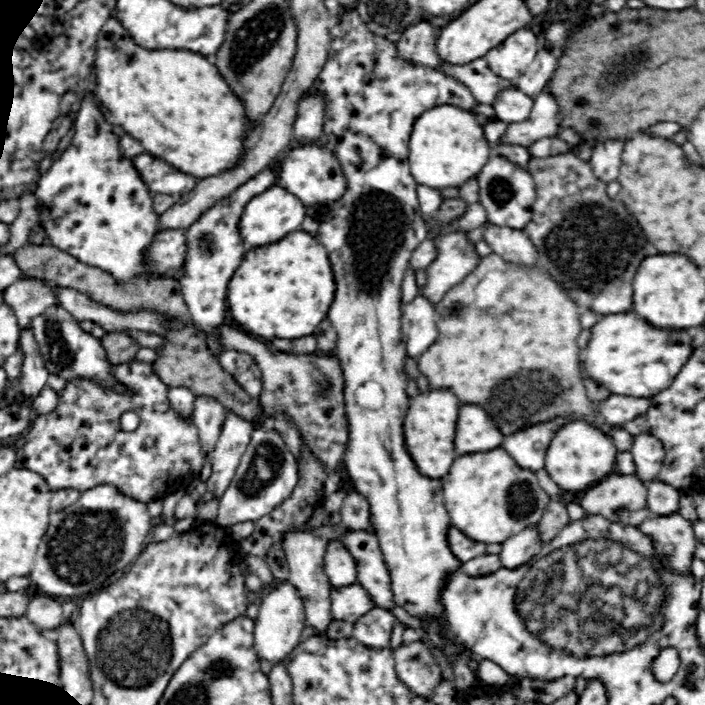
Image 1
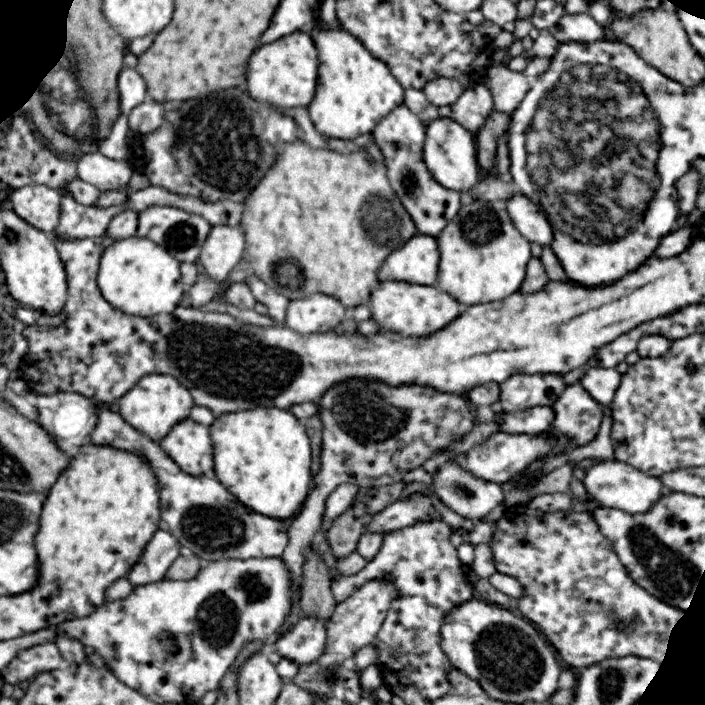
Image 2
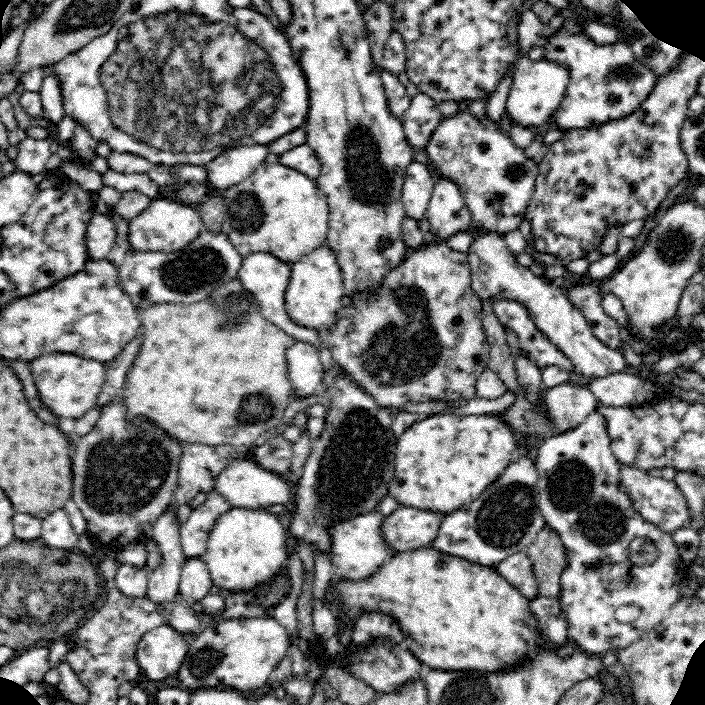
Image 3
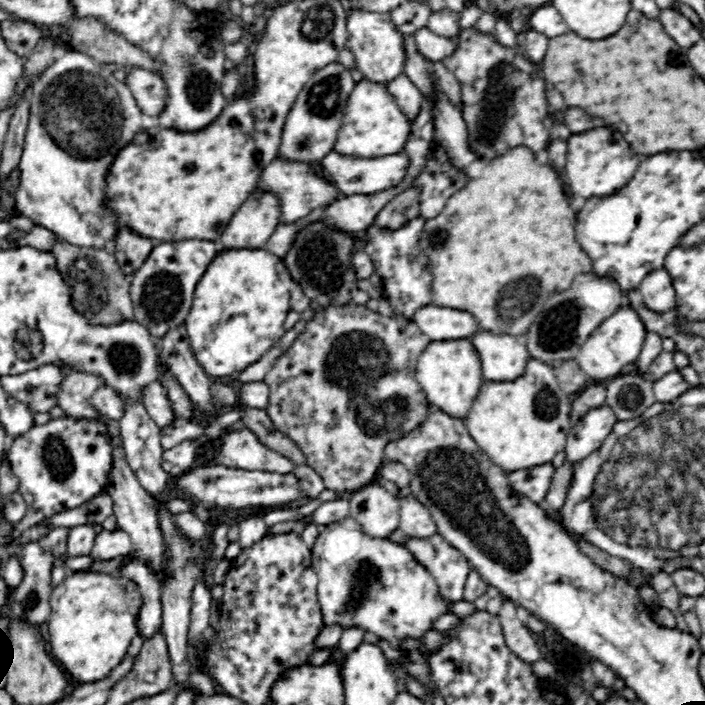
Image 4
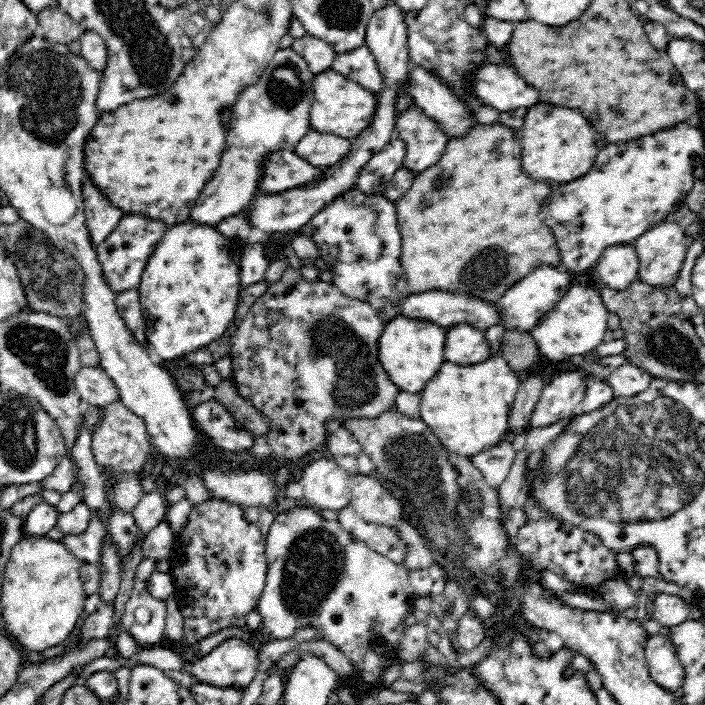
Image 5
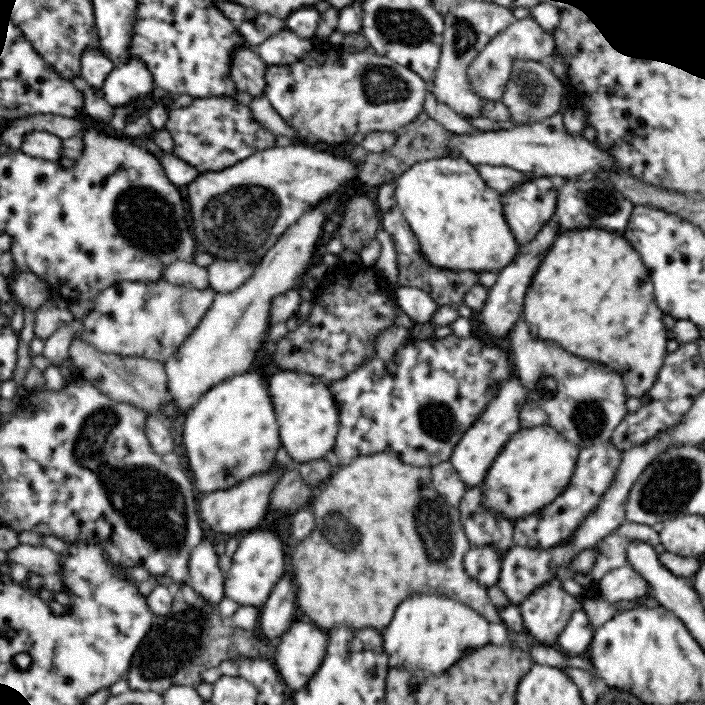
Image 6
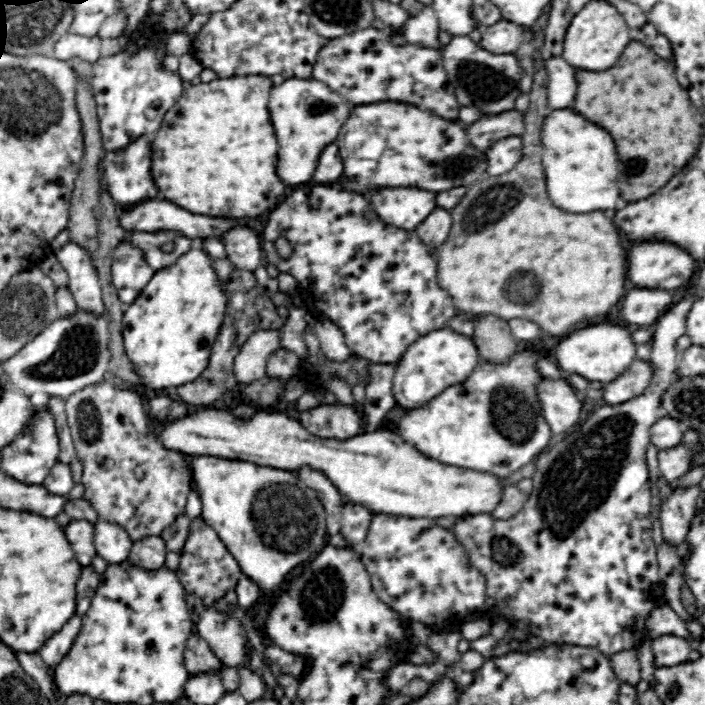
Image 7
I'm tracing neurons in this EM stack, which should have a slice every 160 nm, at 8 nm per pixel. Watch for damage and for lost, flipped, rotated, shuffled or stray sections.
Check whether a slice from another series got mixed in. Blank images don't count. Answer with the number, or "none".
none

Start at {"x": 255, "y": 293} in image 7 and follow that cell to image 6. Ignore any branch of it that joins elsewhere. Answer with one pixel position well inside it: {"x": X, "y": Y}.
{"x": 445, "y": 287}

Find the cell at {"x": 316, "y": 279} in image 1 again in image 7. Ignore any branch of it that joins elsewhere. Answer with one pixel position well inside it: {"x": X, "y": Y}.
{"x": 169, "y": 333}

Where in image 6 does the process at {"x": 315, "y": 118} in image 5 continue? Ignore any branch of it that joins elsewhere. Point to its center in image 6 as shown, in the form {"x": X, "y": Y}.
{"x": 533, "y": 466}

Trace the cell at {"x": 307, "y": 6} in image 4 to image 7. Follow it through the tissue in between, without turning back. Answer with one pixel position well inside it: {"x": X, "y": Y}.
{"x": 216, "y": 154}

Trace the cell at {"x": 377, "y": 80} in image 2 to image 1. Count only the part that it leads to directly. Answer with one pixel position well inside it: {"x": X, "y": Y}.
{"x": 631, "y": 357}

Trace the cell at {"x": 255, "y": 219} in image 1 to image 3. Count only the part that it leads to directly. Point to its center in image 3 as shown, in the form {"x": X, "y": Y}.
{"x": 405, "y": 527}

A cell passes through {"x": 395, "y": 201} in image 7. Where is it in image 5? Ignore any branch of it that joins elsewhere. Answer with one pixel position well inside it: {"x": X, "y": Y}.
{"x": 285, "y": 172}

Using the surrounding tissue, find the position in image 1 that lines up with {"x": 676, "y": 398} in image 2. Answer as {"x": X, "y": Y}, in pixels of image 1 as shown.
{"x": 357, "y": 693}

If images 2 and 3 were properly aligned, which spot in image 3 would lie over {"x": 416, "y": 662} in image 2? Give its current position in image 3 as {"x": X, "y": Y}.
{"x": 668, "y": 333}

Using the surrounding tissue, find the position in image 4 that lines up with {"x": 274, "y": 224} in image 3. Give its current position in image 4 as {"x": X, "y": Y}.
{"x": 519, "y": 411}

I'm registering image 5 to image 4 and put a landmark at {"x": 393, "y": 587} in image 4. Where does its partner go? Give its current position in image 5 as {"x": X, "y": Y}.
{"x": 347, "y": 568}

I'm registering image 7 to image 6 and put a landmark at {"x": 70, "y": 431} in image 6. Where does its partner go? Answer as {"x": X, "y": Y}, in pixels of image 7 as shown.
{"x": 539, "y": 579}

